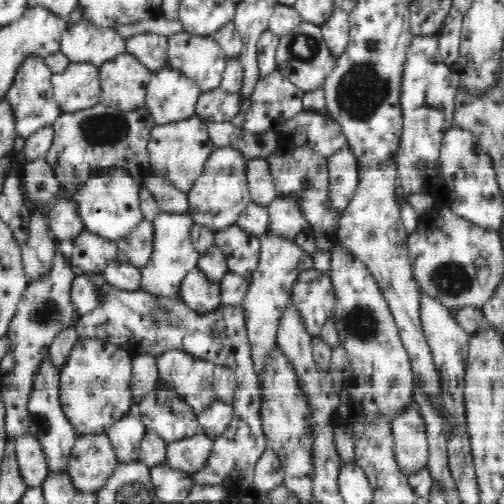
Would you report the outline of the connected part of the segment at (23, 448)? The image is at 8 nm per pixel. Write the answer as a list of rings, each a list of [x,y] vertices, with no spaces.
[[[29,432],[15,440],[16,460],[20,467],[20,474],[29,487],[40,487],[47,479],[49,468],[46,453],[40,441]]]

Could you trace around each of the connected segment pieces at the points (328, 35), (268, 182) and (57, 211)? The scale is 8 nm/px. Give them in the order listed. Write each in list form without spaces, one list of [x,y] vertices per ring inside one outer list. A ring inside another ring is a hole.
[[[335,6],[330,18],[321,26],[325,43],[334,59],[339,59],[350,42],[349,13]]]
[[[253,158],[247,162],[246,176],[248,189],[254,203],[270,204],[277,197],[274,178],[271,176],[269,165],[264,158]]]
[[[68,199],[56,202],[46,212],[49,220],[49,230],[55,243],[74,241],[85,230],[81,218],[77,214],[77,207]]]

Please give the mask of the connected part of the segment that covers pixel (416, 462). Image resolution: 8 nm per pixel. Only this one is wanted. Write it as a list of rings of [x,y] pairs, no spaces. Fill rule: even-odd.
[[[412,398],[411,406],[390,422],[397,467],[406,478],[428,466],[428,445],[424,421]]]

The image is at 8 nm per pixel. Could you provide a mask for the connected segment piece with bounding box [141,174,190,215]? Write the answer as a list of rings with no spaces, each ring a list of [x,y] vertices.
[[[154,174],[147,175],[141,186],[150,189],[162,212],[173,215],[184,215],[189,212],[187,193],[178,190],[168,180]]]

